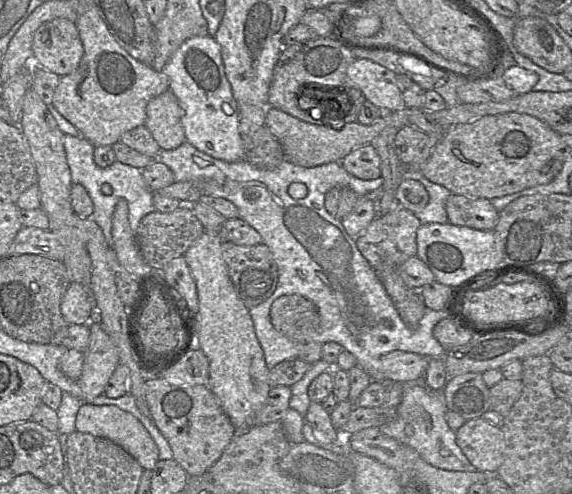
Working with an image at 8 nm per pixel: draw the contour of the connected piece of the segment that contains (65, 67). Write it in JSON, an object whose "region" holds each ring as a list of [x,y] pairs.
{"region":[[[56,18],[43,23],[33,35],[32,52],[34,67],[42,67],[58,76],[72,73],[78,67],[84,54],[76,23],[66,18]]]}

